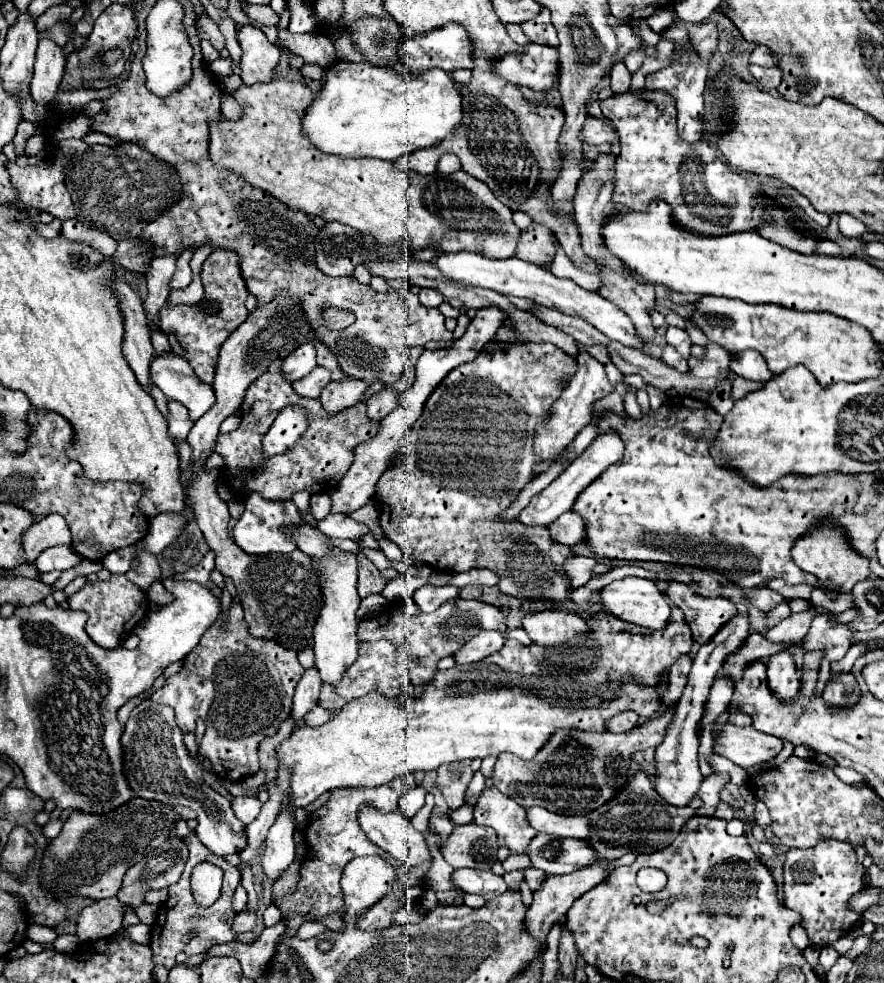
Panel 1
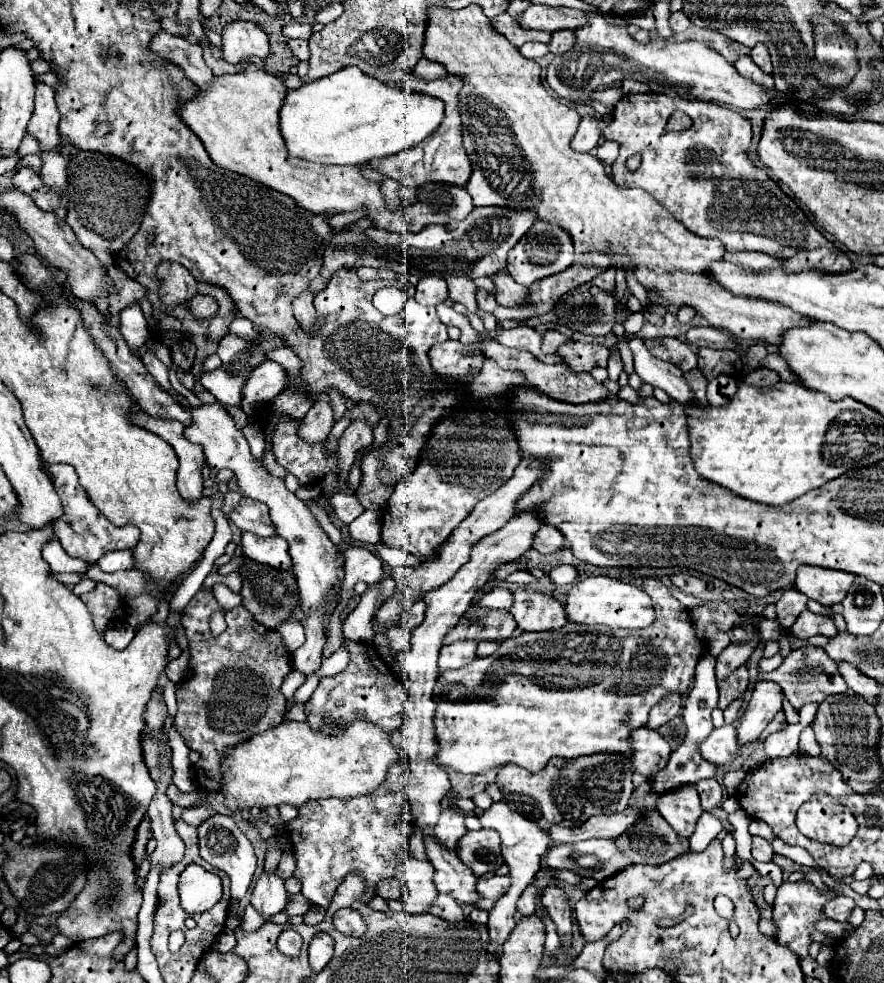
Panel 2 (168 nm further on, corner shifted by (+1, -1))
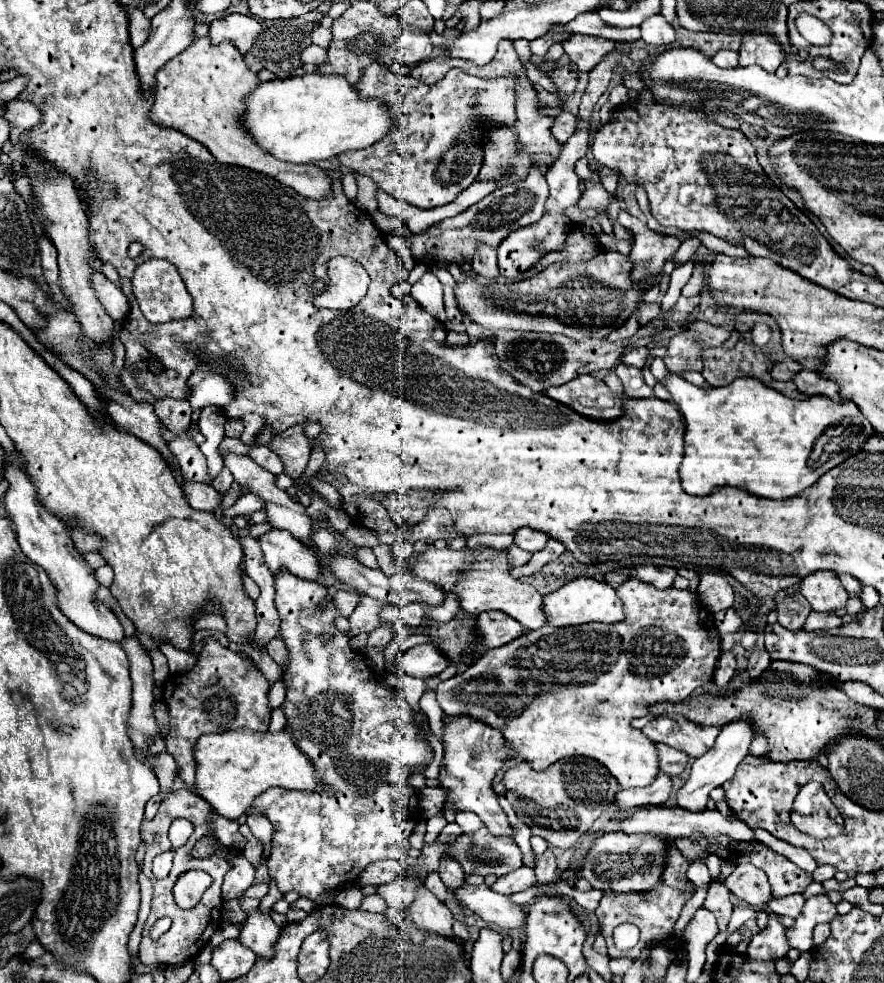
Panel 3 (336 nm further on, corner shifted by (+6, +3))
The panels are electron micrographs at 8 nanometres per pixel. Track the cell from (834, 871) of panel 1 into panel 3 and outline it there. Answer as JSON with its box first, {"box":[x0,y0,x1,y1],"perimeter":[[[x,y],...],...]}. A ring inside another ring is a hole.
{"box":[746,914,790,960],"perimeter":[[[770,914],[768,926],[752,938],[746,954],[750,958],[758,958],[758,960],[764,960],[764,958],[778,960],[778,958],[786,956],[788,950],[790,950],[790,944],[786,942],[786,928],[782,926],[778,914]]]}

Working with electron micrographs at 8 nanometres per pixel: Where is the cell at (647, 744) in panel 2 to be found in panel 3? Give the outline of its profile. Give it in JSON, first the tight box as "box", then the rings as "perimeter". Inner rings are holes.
{"box":[656,742,688,776],"perimeter":[[[660,742],[656,744],[656,750],[658,750],[658,758],[660,758],[660,770],[664,774],[670,774],[670,776],[678,776],[686,762],[688,762],[688,756],[682,754],[680,750],[674,750],[670,746],[662,746]]]}

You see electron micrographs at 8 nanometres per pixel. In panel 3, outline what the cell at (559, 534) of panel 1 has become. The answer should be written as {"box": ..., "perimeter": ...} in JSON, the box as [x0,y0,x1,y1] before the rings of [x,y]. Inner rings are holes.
{"box":[514,528,548,552],"perimeter":[[[520,528],[516,530],[516,540],[514,544],[522,550],[528,550],[528,552],[538,552],[546,546],[548,542],[548,536],[546,534],[540,534],[538,530],[534,528]]]}

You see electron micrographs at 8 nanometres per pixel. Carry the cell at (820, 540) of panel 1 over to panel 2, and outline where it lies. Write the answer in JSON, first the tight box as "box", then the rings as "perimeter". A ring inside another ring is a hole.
{"box":[795,566,853,606],"perimeter":[[[801,566],[797,570],[795,588],[809,600],[817,600],[823,606],[833,606],[847,596],[853,580],[853,574],[841,570],[819,570],[817,566]]]}

